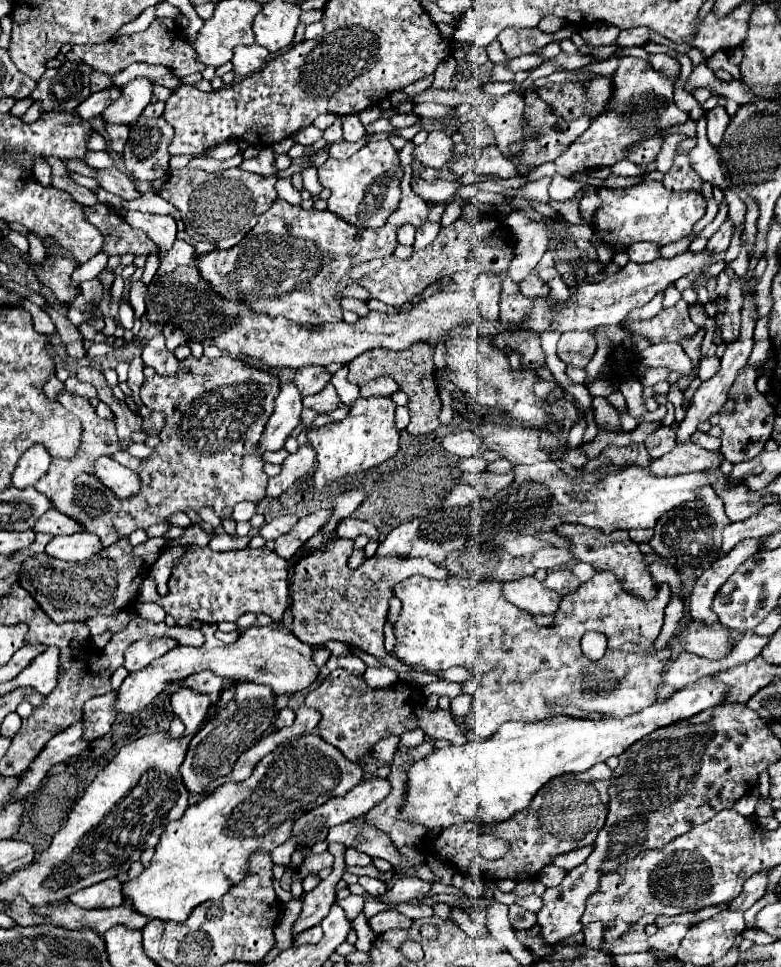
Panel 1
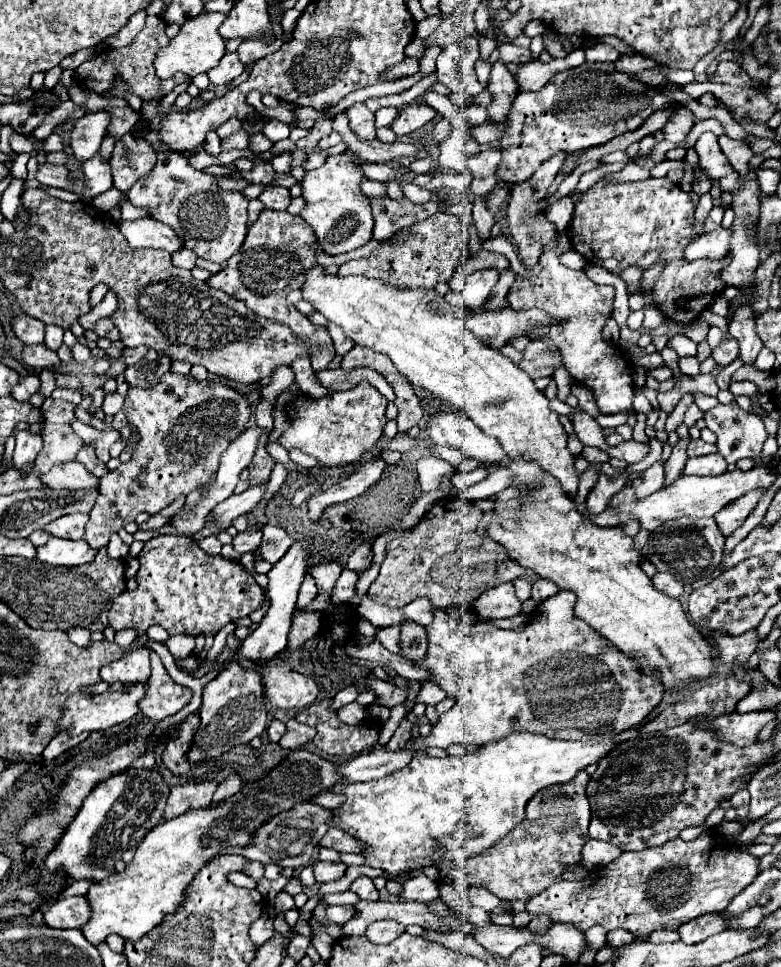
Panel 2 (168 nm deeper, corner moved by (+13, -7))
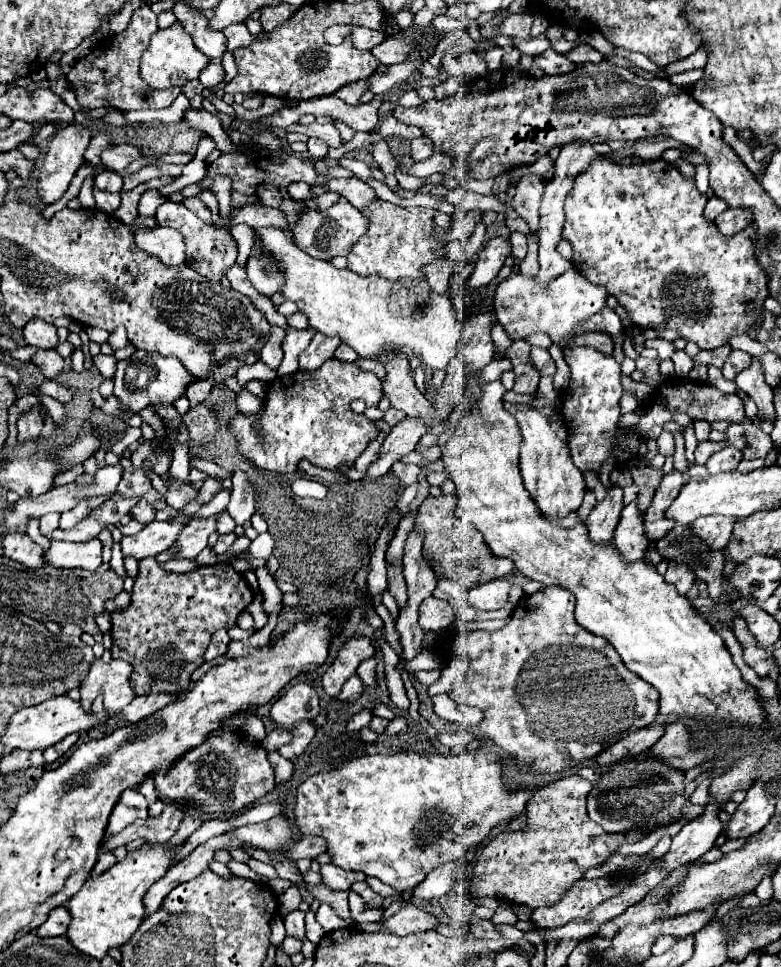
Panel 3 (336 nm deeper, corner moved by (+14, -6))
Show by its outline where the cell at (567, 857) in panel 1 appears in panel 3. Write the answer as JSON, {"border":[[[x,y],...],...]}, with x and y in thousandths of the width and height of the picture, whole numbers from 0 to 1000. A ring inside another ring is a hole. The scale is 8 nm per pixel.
{"border":[[[840,859],[840,861],[830,863],[827,870],[822,868],[822,870],[817,870],[817,872],[799,872],[794,878],[786,880],[786,884],[825,884],[825,882],[830,882],[830,880],[843,872],[843,868],[845,868],[850,861],[853,861],[853,859]]]}

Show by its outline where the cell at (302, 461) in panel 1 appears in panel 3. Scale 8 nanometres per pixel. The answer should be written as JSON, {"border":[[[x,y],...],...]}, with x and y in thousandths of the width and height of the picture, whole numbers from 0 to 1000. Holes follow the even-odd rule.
{"border":[[[269,533],[264,537],[246,537],[236,549],[230,549],[230,557],[225,559],[225,564],[230,566],[230,576],[236,578],[248,578],[266,562],[264,557],[277,549],[277,539],[279,533]]]}

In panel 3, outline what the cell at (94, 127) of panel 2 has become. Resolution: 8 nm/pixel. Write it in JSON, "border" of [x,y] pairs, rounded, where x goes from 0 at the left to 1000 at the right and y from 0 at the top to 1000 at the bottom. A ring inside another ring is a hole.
{"border":[[[92,127],[82,133],[74,133],[67,140],[61,158],[59,158],[54,173],[51,173],[51,179],[49,179],[49,202],[51,202],[54,210],[69,210],[85,200],[92,183],[97,181],[97,177],[108,169],[108,158],[113,154],[115,146],[118,146],[118,138],[115,138],[113,129],[100,129],[100,127]]]}

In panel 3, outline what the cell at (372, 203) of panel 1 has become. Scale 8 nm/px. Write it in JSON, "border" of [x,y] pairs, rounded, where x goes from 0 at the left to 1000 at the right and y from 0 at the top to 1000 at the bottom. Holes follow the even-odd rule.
{"border":[[[435,204],[433,210],[428,210],[423,216],[410,220],[399,216],[387,216],[382,222],[379,235],[374,237],[376,251],[405,268],[446,264],[446,260],[451,257],[451,251],[456,251],[456,247],[464,245],[469,239],[471,239],[471,226],[443,204]]]}

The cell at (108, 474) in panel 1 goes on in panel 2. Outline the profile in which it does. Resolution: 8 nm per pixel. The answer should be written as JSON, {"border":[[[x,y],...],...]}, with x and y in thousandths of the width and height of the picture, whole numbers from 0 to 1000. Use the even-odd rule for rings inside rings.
{"border":[[[99,476],[70,480],[60,490],[52,490],[52,498],[68,507],[101,507],[101,505],[124,505],[127,494],[114,490],[106,480]]]}

